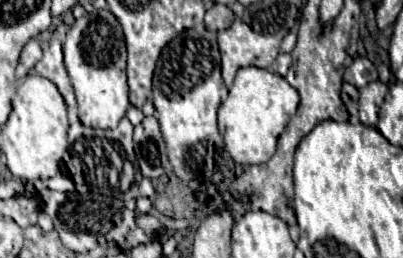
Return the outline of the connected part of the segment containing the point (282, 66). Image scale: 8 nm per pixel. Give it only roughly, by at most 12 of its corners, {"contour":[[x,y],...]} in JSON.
{"contour":[[278,54],[272,72],[284,76],[292,62],[290,54]]}

